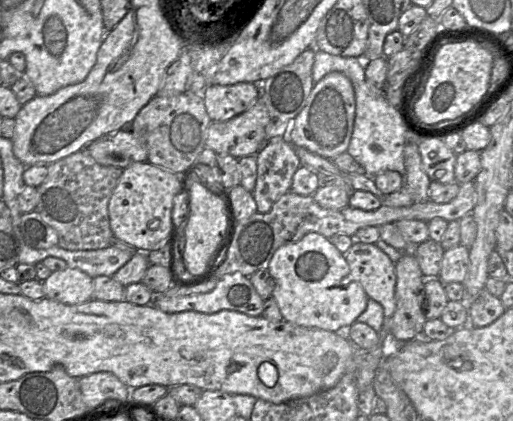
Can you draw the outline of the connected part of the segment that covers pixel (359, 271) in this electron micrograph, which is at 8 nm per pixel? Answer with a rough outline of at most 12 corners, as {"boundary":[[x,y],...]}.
{"boundary":[[375,244],[344,255],[353,279],[384,309],[385,358],[400,345],[390,332],[395,263]]}

